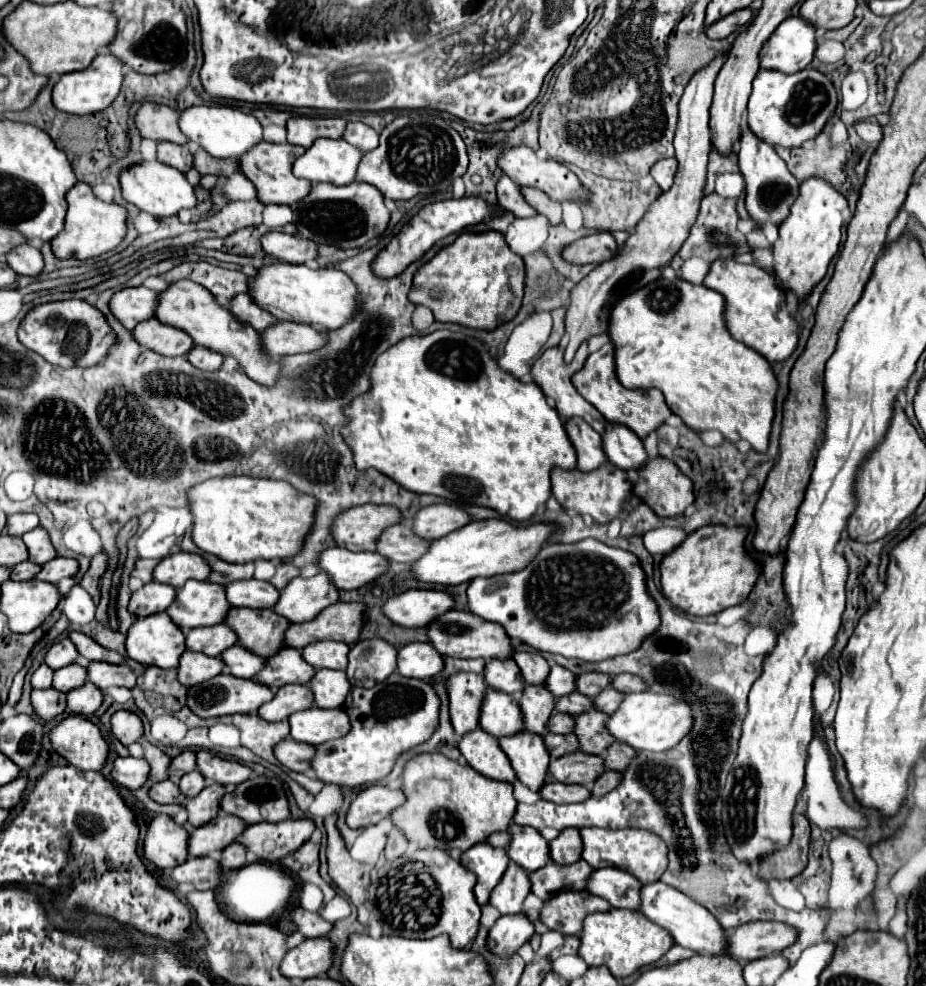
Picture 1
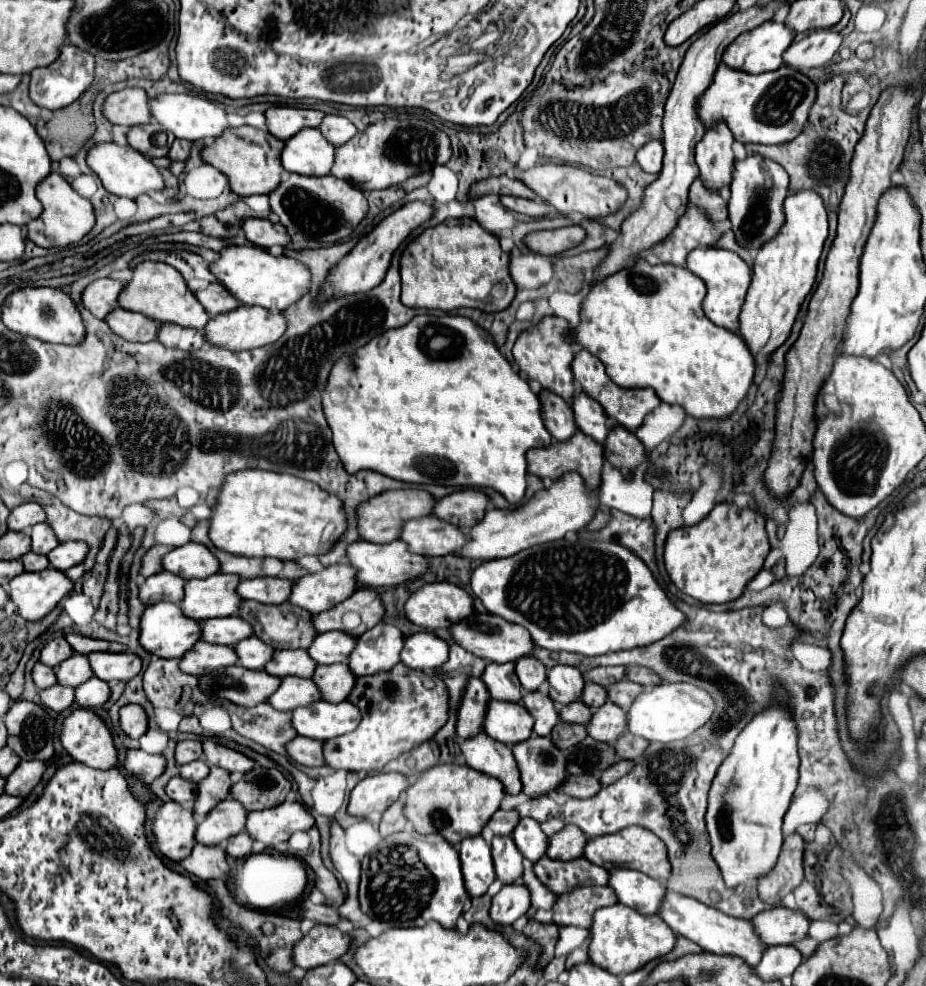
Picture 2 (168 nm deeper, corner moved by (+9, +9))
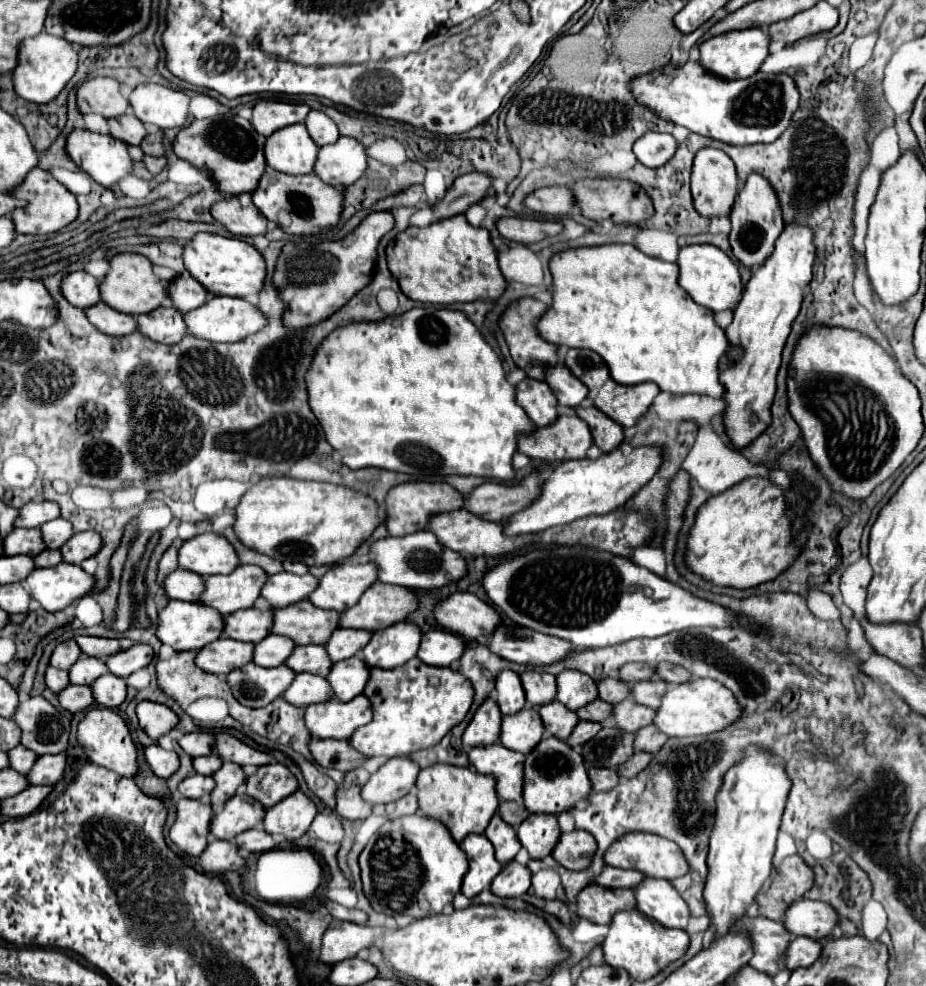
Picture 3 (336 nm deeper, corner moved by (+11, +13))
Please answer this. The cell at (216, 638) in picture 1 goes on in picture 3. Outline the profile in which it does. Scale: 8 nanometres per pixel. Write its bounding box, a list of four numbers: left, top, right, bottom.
[223,609,273,643]

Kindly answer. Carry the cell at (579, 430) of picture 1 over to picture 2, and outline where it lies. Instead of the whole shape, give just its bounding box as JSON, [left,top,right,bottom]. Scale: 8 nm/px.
[539,389,577,441]

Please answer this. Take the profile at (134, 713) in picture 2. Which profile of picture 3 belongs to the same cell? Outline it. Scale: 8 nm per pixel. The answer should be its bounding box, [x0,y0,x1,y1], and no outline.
[137,701,177,739]

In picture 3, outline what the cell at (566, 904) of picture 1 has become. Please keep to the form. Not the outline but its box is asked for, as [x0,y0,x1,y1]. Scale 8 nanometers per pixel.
[577,885,635,925]

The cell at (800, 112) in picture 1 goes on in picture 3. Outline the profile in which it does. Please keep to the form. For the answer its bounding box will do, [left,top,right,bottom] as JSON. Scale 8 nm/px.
[633,59,799,145]

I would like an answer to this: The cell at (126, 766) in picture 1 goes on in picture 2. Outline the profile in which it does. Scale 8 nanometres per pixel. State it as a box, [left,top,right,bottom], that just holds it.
[123,749,167,785]

